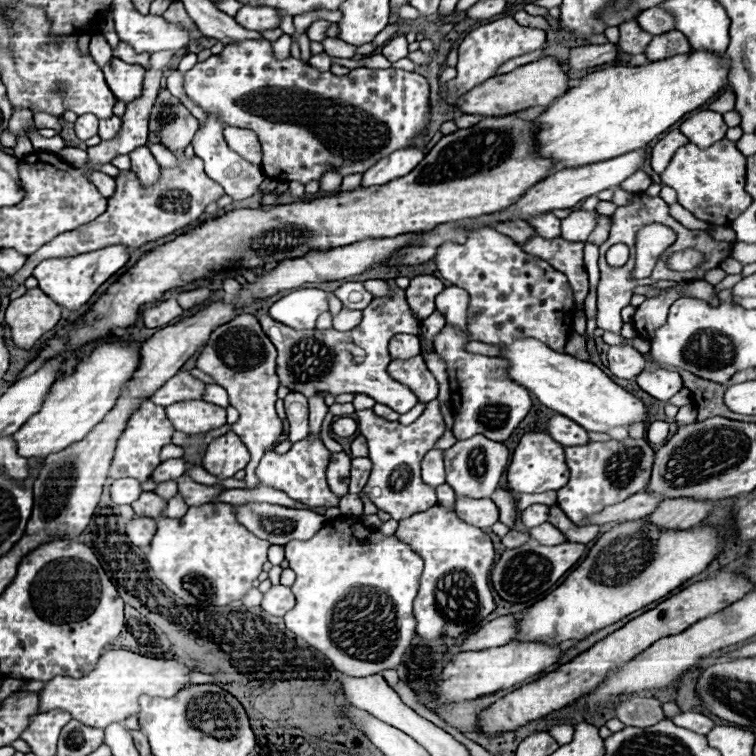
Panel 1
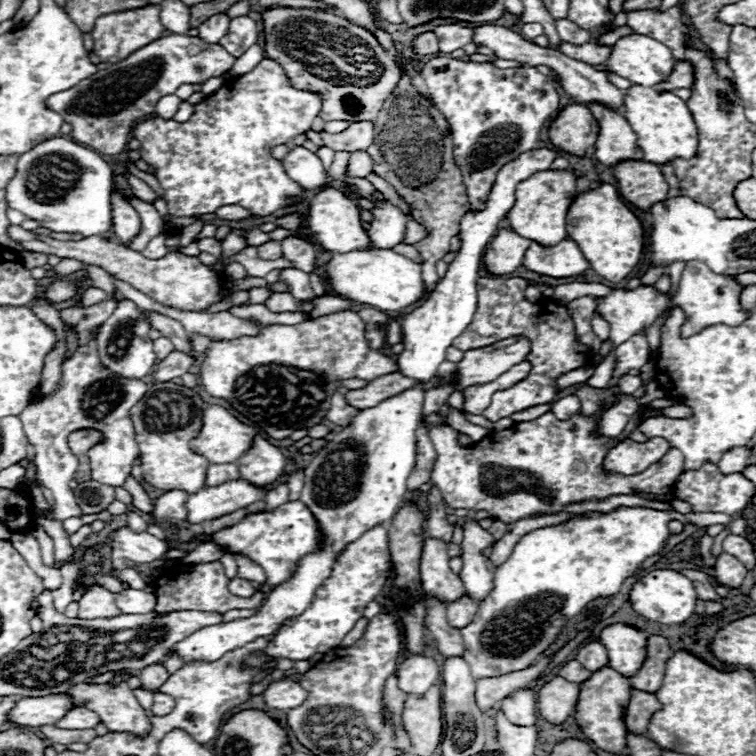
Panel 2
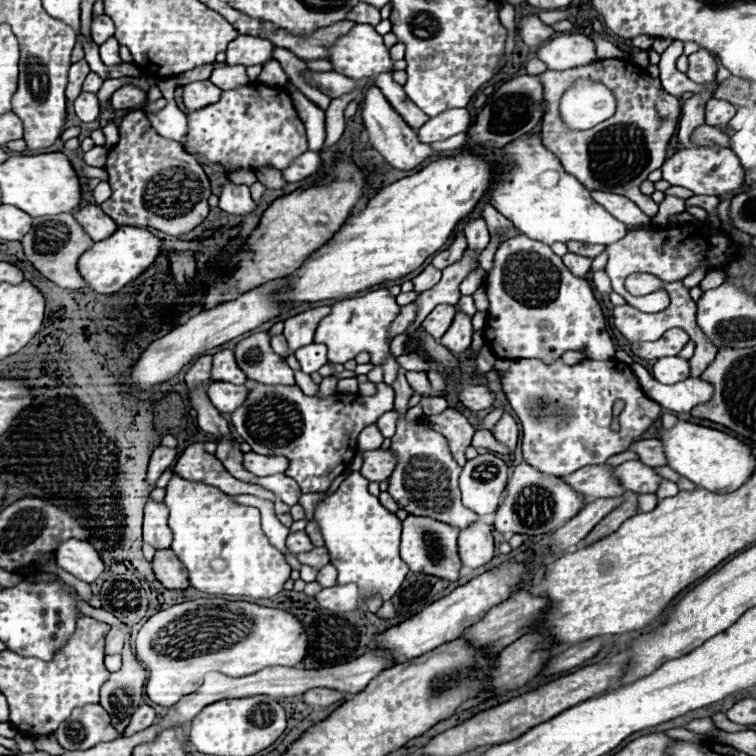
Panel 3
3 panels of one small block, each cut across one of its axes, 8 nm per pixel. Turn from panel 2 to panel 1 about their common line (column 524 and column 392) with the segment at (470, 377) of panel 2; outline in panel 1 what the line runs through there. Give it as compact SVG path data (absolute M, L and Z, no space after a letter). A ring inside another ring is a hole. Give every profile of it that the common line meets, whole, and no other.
M402 334L402 336L394 336L390 340L390 356L396 358L410 358L410 356L418 356L420 354L420 340L414 334Z

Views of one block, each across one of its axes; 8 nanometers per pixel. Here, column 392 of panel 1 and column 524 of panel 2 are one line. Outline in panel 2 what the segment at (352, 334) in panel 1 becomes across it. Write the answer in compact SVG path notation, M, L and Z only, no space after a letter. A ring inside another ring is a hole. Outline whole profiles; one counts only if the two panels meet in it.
M478 278L476 290L478 290L478 306L476 314L472 318L472 324L452 342L458 350L474 350L490 346L498 340L514 336L526 336L532 342L532 350L526 360L532 360L532 370L526 376L526 380L518 382L516 386L496 392L492 404L482 412L484 418L490 422L498 422L506 416L512 416L514 412L538 406L538 404L552 404L554 396L558 394L558 378L562 374L568 374L576 368L582 368L586 362L590 362L590 350L578 342L574 322L560 302L552 298L542 298L540 302L532 304L526 300L524 278Z

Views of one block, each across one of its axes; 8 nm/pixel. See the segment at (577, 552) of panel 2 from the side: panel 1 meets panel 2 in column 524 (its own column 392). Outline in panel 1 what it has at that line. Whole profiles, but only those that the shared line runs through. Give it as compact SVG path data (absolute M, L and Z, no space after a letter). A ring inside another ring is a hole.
M338 516L326 522L326 526L310 540L292 540L290 544L286 544L286 560L290 562L290 568L296 572L296 582L292 586L292 592L296 596L296 606L294 610L286 612L284 620L286 626L302 640L306 640L310 646L314 646L316 650L320 650L332 664L336 670L348 674L348 676L370 676L370 674L378 674L382 670L388 668L396 668L404 656L404 650L408 648L410 640L416 634L416 620L412 616L412 600L416 596L418 590L418 576L422 574L424 562L422 558L402 540L398 540L396 536L384 536L378 532L378 528L368 528L362 524L360 518L352 518L352 516Z

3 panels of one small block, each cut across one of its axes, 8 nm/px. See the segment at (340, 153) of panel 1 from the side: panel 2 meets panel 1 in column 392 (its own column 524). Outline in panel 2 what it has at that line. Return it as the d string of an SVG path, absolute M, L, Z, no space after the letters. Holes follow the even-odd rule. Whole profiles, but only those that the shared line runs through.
M432 58L422 68L420 74L434 96L436 108L446 116L454 142L454 160L462 170L468 200L474 210L484 210L484 202L496 180L498 170L520 156L522 152L534 150L542 126L552 120L560 110L560 96L554 88L554 80L540 74L534 66L528 68L494 68L488 62L466 62L456 58Z

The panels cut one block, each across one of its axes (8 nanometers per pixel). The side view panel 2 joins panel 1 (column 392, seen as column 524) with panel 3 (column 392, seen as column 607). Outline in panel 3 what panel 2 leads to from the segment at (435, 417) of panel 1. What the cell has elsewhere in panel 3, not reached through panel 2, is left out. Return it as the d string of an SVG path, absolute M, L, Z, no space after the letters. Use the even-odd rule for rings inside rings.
M400 368L396 384L392 386L396 392L394 410L400 416L398 416L396 434L392 436L392 446L390 446L390 452L398 460L396 460L394 472L388 478L388 484L390 484L388 494L398 502L398 506L402 506L406 512L410 512L414 516L430 516L434 520L442 520L442 522L458 526L462 530L462 528L466 528L466 524L472 524L474 520L478 520L478 514L466 510L460 502L458 476L460 476L462 466L458 466L454 462L448 442L440 432L434 432L426 424L422 424L422 420L412 420L412 422L406 420L406 412L410 408L408 400L412 398L414 390L408 386L404 374L406 374L406 370Z

